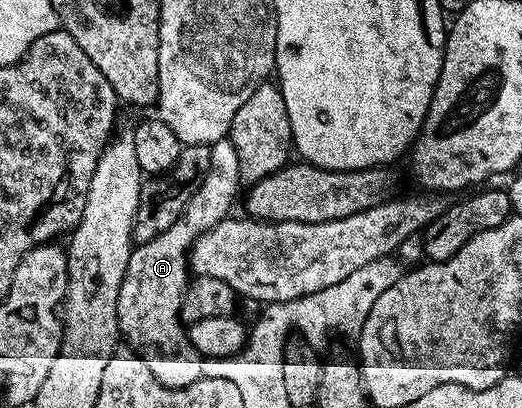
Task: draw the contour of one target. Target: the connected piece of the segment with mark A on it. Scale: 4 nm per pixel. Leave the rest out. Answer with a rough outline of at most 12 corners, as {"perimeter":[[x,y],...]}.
{"perimeter":[[228,136],[187,208],[134,245],[117,301],[128,349],[166,389],[205,377],[181,320],[189,249],[243,186]]}

